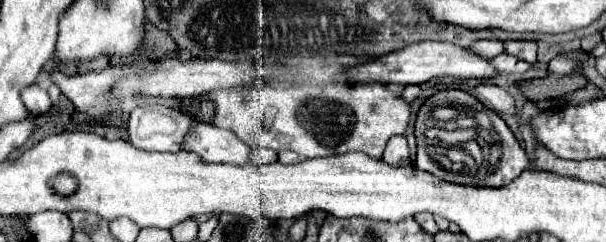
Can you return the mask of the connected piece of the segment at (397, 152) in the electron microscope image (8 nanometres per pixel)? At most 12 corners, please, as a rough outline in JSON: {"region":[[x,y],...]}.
{"region":[[391,137],[383,157],[391,167],[411,165],[405,137]]}

